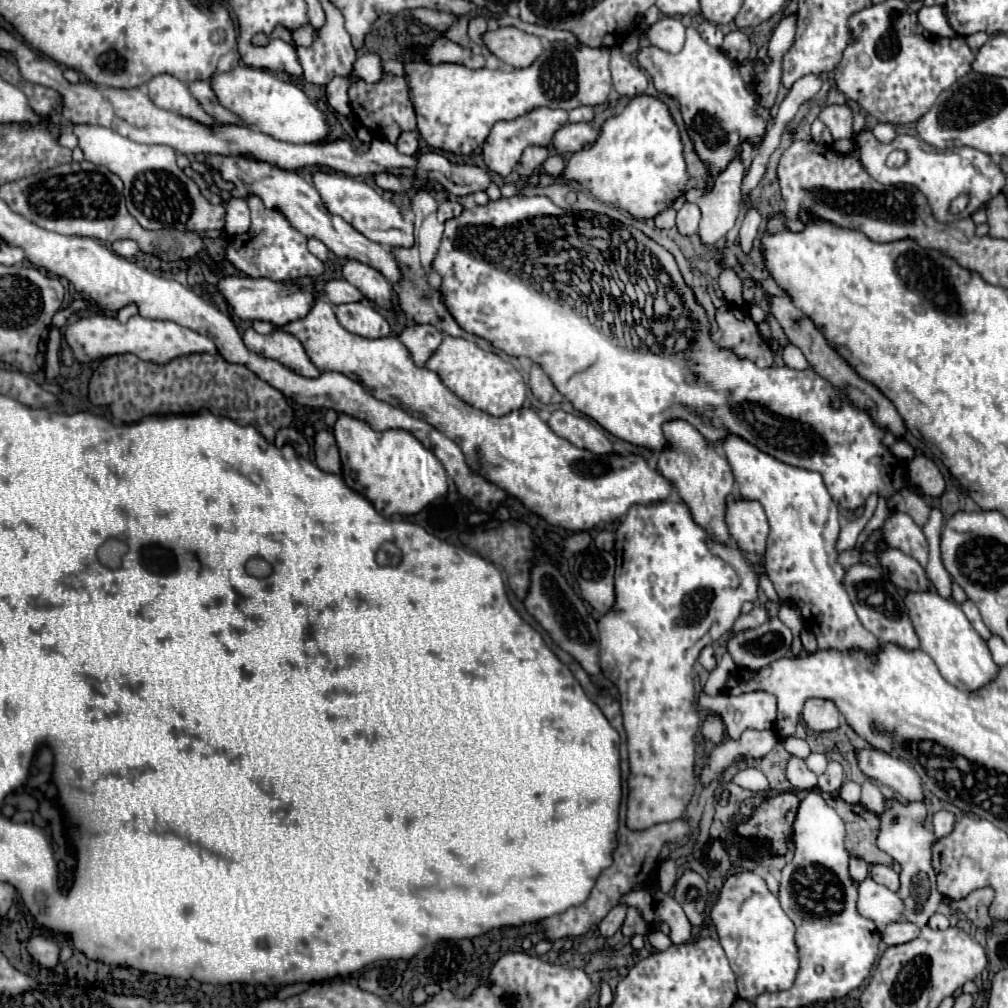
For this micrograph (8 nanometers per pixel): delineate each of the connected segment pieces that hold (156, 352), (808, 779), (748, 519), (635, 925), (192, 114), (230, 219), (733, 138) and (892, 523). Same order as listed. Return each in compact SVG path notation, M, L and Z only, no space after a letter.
M102 314L82 318L66 328L64 334L66 342L70 344L74 358L78 362L92 362L98 358L114 356L114 354L124 354L132 352L142 360L156 362L156 364L168 364L174 358L188 356L188 354L216 354L216 346L208 336L202 336L190 328L184 328L176 322L166 322L166 320L148 320L142 316L132 316L126 324L118 322L116 318L108 318Z
M792 758L788 762L786 776L788 776L790 784L794 788L798 788L798 790L814 790L816 788L816 782L818 782L818 776L812 774L808 770L808 766L804 764L804 760L800 760L800 758Z
M728 498L726 502L726 526L730 528L730 536L734 542L746 552L750 562L756 564L756 570L762 574L760 588L772 602L780 602L770 578L766 576L766 570L760 566L764 560L766 550L766 538L768 538L768 520L764 514L764 508L756 500L746 498Z
M630 908L628 914L626 914L626 920L624 920L624 926L622 926L622 932L624 936L634 936L634 934L642 934L642 936L648 936L652 932L652 926L644 920L644 916L640 914L640 910L636 908Z
M170 74L154 76L146 84L146 90L148 90L148 98L158 108L164 108L164 110L180 114L180 116L194 118L194 120L198 120L202 124L216 124L216 120L212 116L208 116L202 110L202 106L194 100L188 86L184 82L180 82L178 78L170 76Z
M230 198L226 204L226 234L228 236L236 236L236 234L244 234L250 228L250 210L246 200L240 198Z
M686 28L686 44L678 54L670 54L656 46L640 48L636 62L644 68L656 86L666 96L680 102L682 116L694 148L712 176L722 172L730 158L736 156L738 142L758 144L766 134L766 118L756 114L758 102L754 88L746 86L738 74L738 62L728 58L722 50L708 46L696 28Z
M892 512L886 522L882 524L884 530L884 542L892 548L902 550L904 554L916 558L922 566L928 562L928 542L920 526L914 524L914 520L908 514Z

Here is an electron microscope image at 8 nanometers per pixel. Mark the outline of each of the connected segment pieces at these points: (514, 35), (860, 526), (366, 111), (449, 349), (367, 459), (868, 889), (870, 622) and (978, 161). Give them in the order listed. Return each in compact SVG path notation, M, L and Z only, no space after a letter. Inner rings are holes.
M514 26L488 30L482 40L498 60L512 68L528 68L542 54L540 38L526 34Z
M871 495L864 506L861 517L855 519L847 510L841 510L840 513L840 533L836 542L836 549L839 553L851 549L856 545L857 539L864 529L878 504L878 495Z
M386 74L376 84L366 84L364 80L356 80L350 86L348 94L350 94L350 104L352 104L354 116L360 120L362 126L366 126L370 130L370 134L374 134L378 138L382 136L380 140L396 144L396 140L402 132L416 128L416 114L414 114L414 106L412 106L410 94L408 94L406 78Z
M446 336L440 348L426 362L426 368L436 372L440 380L458 398L462 398L470 406L476 406L478 410L484 410L492 416L504 416L512 410L518 410L522 408L526 400L526 384L520 372L510 362L502 360L498 354L490 350L482 350L474 342L468 342L464 338Z
M340 414L334 424L334 438L340 448L344 482L354 492L368 498L372 506L384 516L418 514L448 490L444 466L406 430L376 432L366 422L348 414Z
M866 878L858 884L858 912L876 922L882 930L886 924L900 920L900 914L904 914L904 902L896 892Z
M858 562L850 568L846 568L844 574L844 590L866 630L870 630L880 642L894 642L906 650L916 650L918 648L918 636L914 632L914 626L908 618L904 600L898 592L898 588L888 580L888 576L870 564Z
M868 128L862 130L860 144L856 142L856 146L860 152L860 162L864 164L864 168L868 170L868 174L874 180L878 180L880 184L912 184L912 186L916 186L928 198L932 212L934 212L936 220L940 220L940 222L954 222L954 220L974 214L990 198L994 198L998 192L1002 192L1006 188L1006 178L1002 176L1002 172L994 164L994 160L988 154L984 154L976 148L970 148L970 146L952 148L952 150L936 150L936 148L930 148L922 140L916 140L908 134L898 136L890 144L882 144L874 138L872 130L868 130ZM896 148L908 152L908 164L902 168L888 168L886 158ZM960 194L968 194L970 202L964 208L964 212L954 216L954 214L950 214L950 204Z

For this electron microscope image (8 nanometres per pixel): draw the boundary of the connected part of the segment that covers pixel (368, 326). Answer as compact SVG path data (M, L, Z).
M366 302L338 304L336 318L348 332L364 338L384 338L390 334L386 318Z

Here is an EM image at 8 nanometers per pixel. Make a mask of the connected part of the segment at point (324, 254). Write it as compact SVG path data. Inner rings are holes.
M310 238L310 240L308 240L308 250L310 250L316 258L320 258L322 262L328 258L328 248L326 248L320 240L316 240L316 238Z

